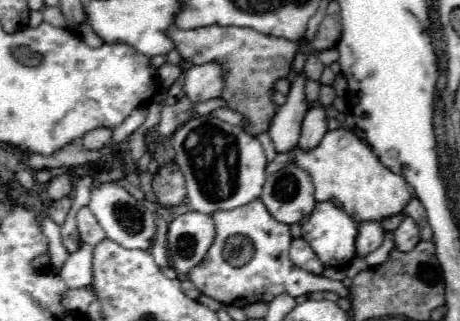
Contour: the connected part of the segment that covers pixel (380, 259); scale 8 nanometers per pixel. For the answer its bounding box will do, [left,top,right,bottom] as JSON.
[365,232,395,266]

